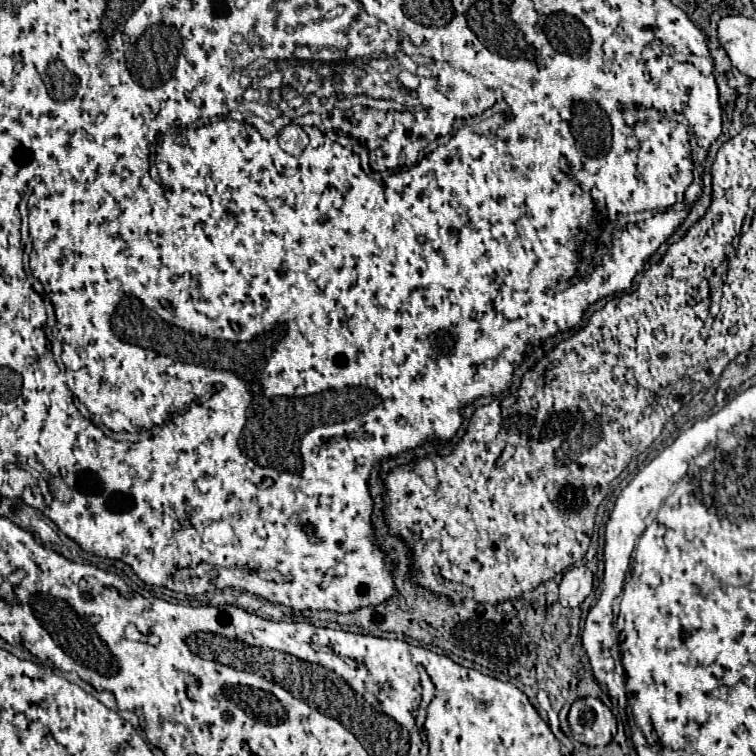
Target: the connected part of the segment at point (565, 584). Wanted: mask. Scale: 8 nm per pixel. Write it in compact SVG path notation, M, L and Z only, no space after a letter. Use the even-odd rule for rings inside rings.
M585 565L569 569L559 583L559 601L563 607L579 607L593 591L593 575Z

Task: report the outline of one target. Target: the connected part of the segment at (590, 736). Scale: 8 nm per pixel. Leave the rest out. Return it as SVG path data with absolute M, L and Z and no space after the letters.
M583 697L571 705L569 725L573 737L589 747L605 747L617 733L617 721L601 699Z

